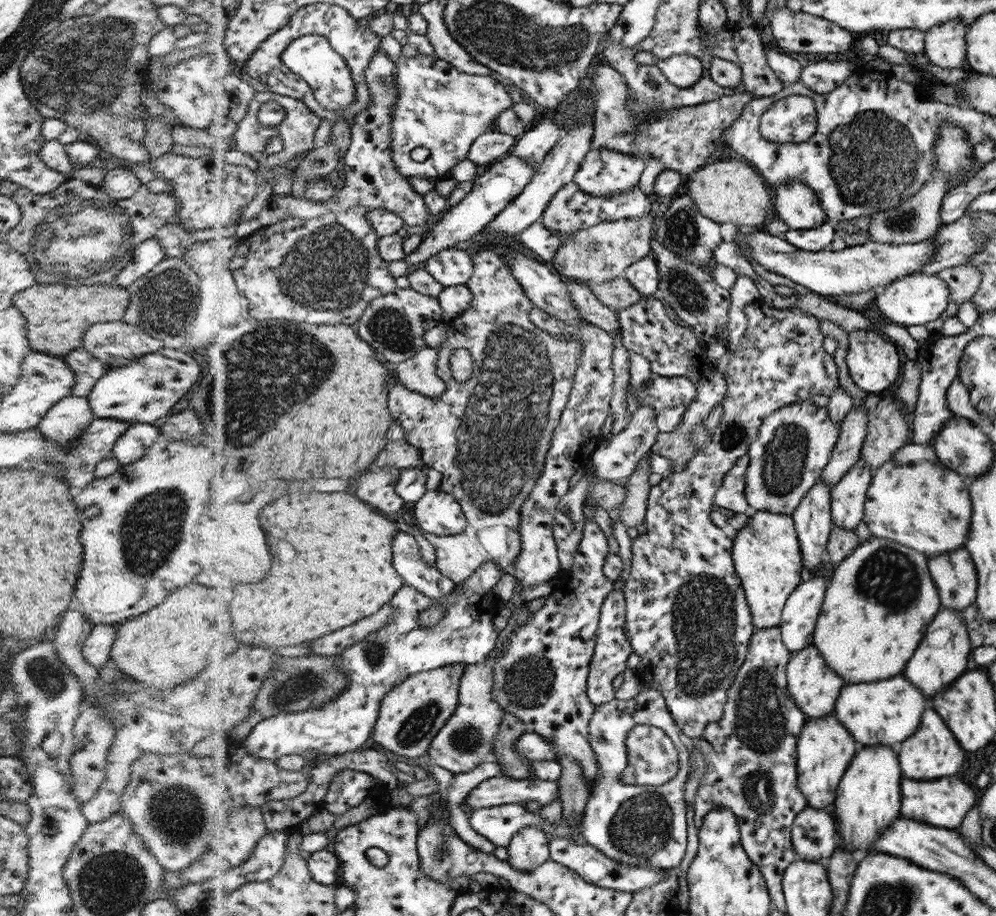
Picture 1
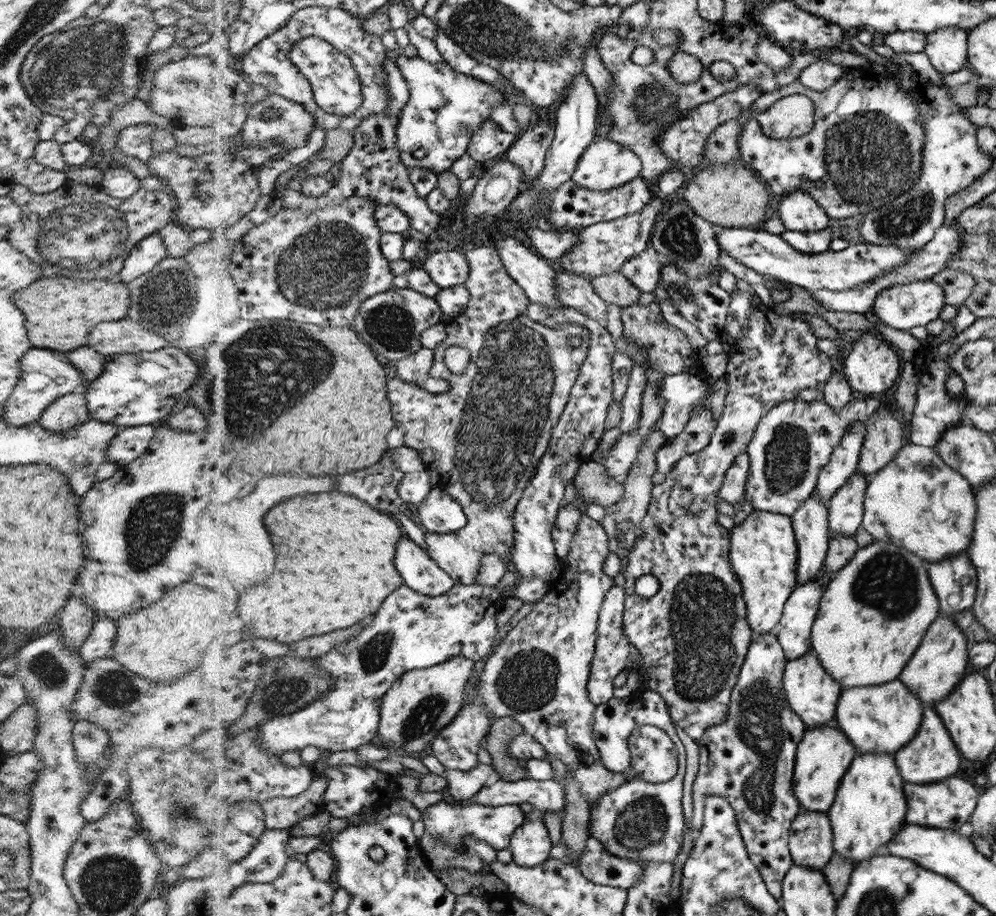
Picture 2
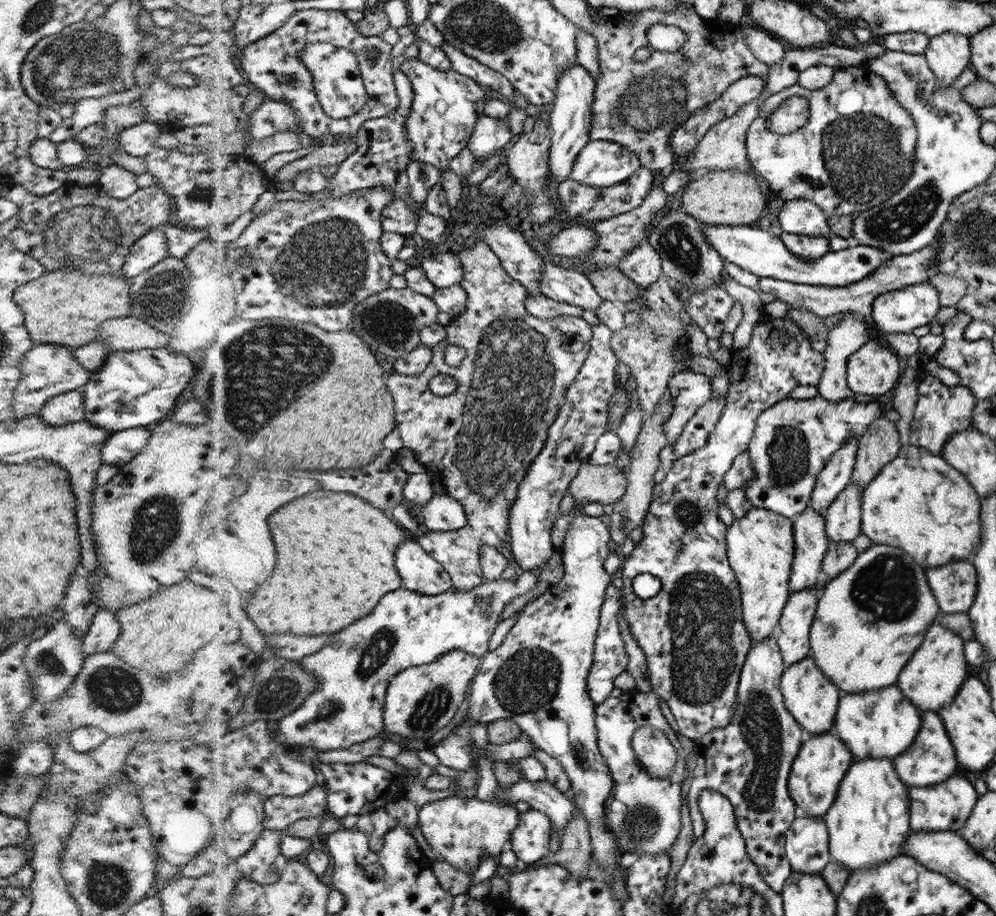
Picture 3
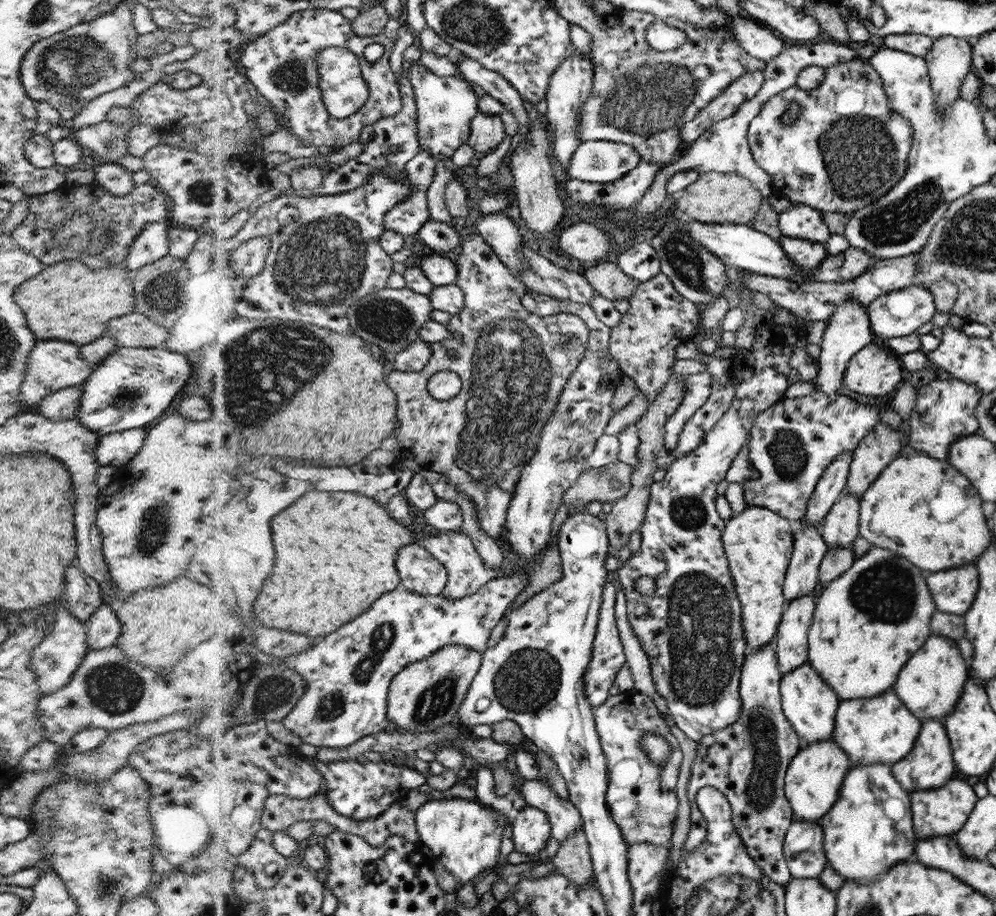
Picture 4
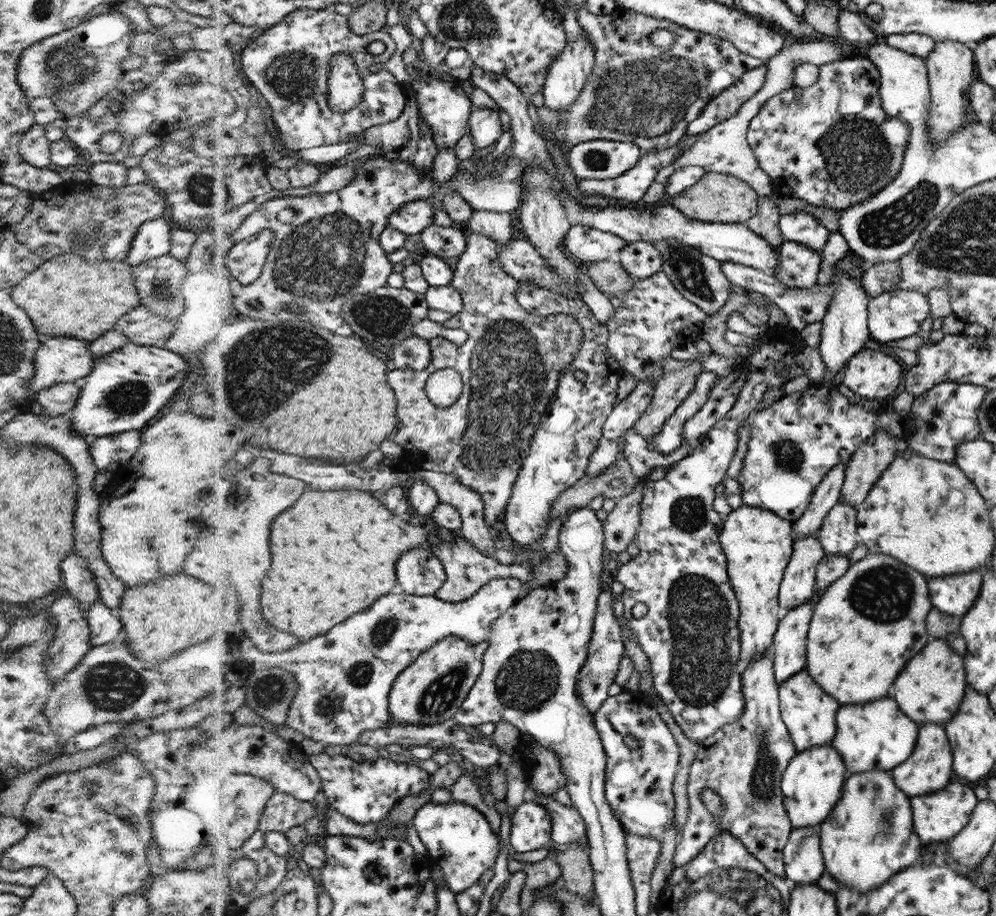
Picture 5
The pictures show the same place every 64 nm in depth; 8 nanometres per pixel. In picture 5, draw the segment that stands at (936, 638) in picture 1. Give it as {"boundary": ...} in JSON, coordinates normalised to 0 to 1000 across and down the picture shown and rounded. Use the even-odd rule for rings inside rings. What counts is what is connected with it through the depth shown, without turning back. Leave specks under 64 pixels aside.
{"boundary":[[[935,698],[930,712],[924,712],[913,721],[911,727],[902,737],[896,749],[898,762],[906,769],[906,777],[922,790],[940,789],[948,791],[961,781],[967,766],[971,734],[962,713],[947,698]]]}

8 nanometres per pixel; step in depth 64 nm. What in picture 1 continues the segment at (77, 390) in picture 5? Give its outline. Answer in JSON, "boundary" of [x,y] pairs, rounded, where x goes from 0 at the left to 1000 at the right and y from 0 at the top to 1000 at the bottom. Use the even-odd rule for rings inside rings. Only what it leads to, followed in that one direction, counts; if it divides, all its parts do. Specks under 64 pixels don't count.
{"boundary":[[[70,430],[48,448],[37,463],[37,467],[48,481],[68,488],[86,471],[86,466],[94,457],[95,452],[89,437]]]}

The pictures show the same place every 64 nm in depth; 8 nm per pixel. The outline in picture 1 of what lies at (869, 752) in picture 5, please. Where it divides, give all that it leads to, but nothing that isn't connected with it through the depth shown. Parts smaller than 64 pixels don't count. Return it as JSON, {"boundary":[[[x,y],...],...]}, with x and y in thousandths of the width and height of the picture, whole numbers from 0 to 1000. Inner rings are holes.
{"boundary":[[[905,735],[896,742],[850,747],[841,763],[837,782],[852,796],[862,814],[890,813],[900,817],[921,799],[928,773],[928,758]]]}

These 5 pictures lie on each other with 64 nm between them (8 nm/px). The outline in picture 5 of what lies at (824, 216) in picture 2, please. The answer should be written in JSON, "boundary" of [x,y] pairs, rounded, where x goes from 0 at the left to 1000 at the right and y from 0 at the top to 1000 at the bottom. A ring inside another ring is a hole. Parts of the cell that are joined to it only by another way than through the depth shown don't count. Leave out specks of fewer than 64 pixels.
{"boundary":[[[811,230],[783,235],[782,249],[787,263],[806,266],[823,275],[833,257],[828,246]]]}

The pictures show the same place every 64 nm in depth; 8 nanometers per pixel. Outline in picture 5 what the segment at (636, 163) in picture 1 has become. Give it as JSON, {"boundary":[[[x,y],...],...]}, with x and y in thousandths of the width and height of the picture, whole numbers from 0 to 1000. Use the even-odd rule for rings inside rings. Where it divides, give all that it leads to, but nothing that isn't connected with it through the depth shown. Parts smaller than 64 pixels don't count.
{"boundary":[[[591,153],[574,159],[568,174],[582,198],[608,197],[637,183],[644,167],[643,158],[636,155]]]}

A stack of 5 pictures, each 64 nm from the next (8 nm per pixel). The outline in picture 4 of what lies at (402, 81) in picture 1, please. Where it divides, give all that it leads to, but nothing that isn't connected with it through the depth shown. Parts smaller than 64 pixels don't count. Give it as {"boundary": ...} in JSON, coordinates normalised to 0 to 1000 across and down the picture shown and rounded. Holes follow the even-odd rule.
{"boundary":[[[414,68],[408,73],[409,82],[415,87],[415,94],[419,100],[420,111],[420,146],[423,150],[423,164],[431,164],[435,171],[442,176],[448,175],[451,170],[456,170],[460,162],[469,155],[474,142],[474,131],[482,121],[480,105],[474,96],[472,88],[469,88],[464,80],[456,83],[442,83],[434,79],[432,74],[426,72],[423,68]]]}

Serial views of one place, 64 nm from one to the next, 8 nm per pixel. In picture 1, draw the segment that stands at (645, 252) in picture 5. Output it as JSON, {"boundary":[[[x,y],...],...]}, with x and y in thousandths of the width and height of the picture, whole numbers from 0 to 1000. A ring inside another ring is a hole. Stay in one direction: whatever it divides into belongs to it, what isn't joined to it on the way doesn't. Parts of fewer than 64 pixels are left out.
{"boundary":[[[653,277],[634,288],[627,302],[645,323],[656,322],[664,308],[660,281]]]}

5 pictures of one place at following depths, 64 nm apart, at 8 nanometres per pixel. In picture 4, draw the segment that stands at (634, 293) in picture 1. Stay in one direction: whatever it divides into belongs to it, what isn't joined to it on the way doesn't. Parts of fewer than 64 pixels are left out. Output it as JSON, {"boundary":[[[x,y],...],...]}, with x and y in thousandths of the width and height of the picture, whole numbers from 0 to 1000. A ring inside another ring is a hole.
{"boundary":[[[616,283],[588,288],[584,297],[597,319],[614,329],[632,326],[642,311],[640,306],[622,295]]]}

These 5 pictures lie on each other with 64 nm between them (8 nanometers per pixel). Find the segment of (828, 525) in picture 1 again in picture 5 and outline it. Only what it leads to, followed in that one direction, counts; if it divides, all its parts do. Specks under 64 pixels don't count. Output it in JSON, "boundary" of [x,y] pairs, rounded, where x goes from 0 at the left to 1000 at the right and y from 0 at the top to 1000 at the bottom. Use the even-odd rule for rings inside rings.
{"boundary":[[[818,585],[797,592],[797,603],[783,642],[786,668],[804,662],[817,651],[820,640],[820,619],[828,607],[825,593]]]}

